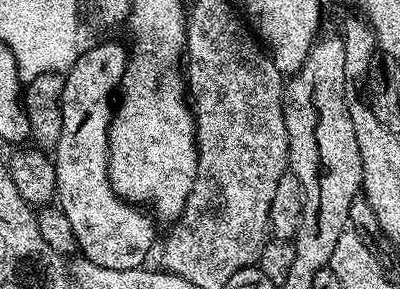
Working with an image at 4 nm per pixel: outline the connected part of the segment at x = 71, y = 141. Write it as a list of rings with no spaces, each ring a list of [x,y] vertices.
[[[109,40],[106,44],[97,44],[94,48],[89,48],[78,55],[76,62],[64,73],[65,85],[63,86],[63,130],[59,134],[59,142],[55,149],[55,159],[53,160],[55,178],[57,179],[56,203],[63,214],[71,222],[71,229],[74,230],[74,238],[77,240],[77,247],[80,255],[86,260],[95,262],[95,266],[103,266],[107,270],[135,270],[146,263],[149,251],[153,248],[153,243],[157,240],[157,228],[154,217],[148,211],[142,210],[138,205],[128,204],[122,196],[117,196],[109,181],[109,123],[113,120],[115,111],[114,101],[109,101],[109,96],[116,97],[121,87],[121,79],[125,76],[125,70],[129,66],[129,52],[121,44]]]

